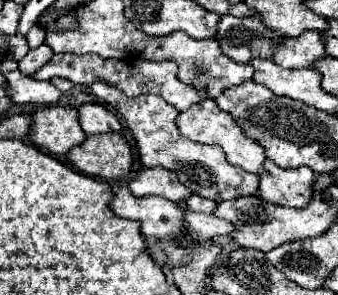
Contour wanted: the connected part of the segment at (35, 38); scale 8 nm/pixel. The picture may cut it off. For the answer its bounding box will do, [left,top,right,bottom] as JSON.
[25,24,45,48]

